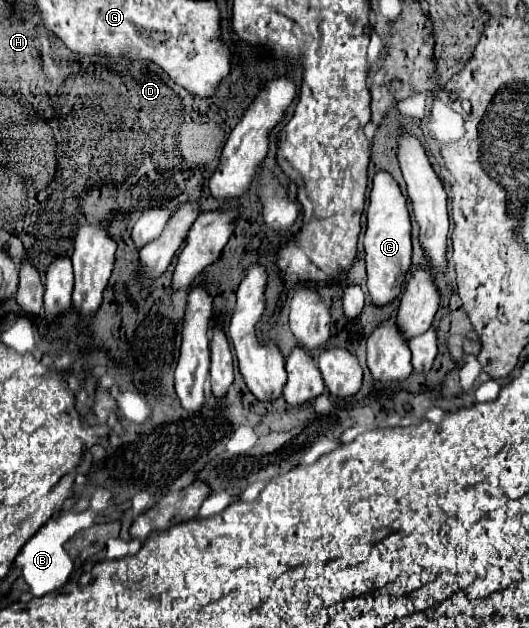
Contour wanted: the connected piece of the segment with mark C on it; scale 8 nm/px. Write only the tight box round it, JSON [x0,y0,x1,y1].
[365,170,411,306]

